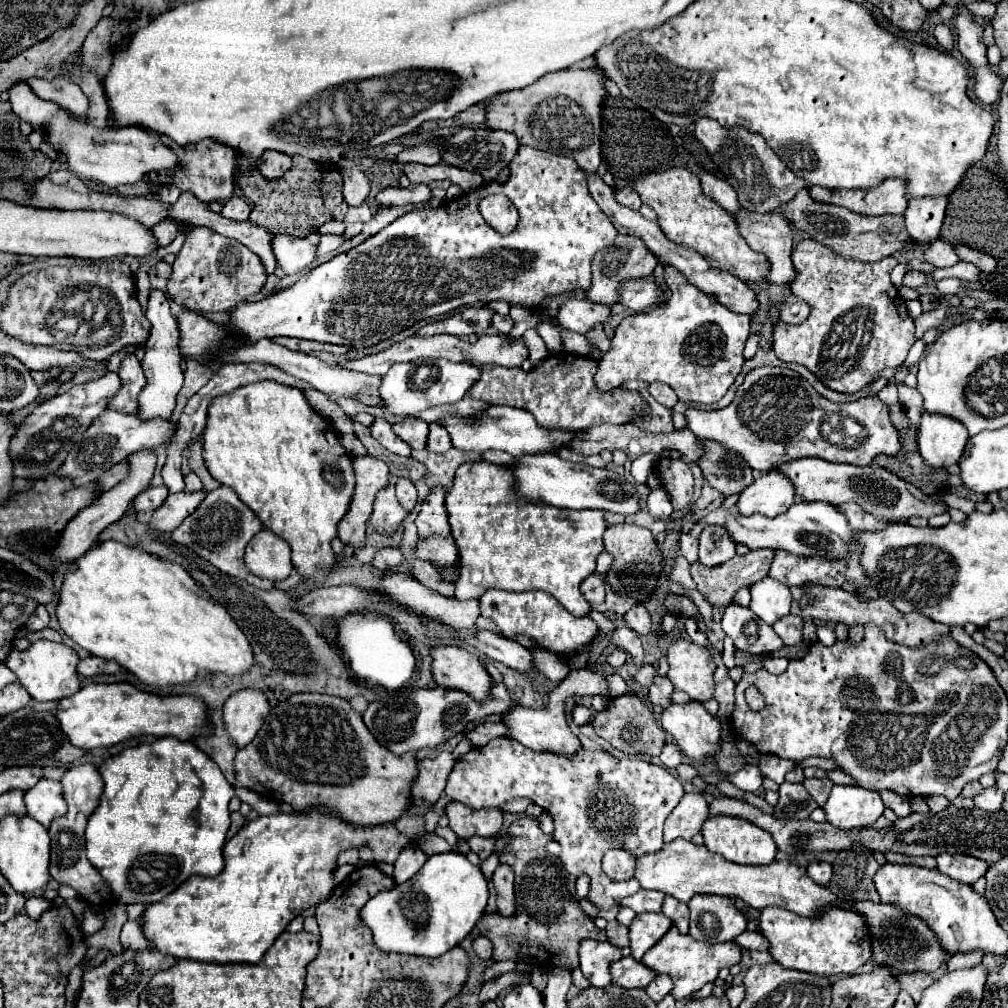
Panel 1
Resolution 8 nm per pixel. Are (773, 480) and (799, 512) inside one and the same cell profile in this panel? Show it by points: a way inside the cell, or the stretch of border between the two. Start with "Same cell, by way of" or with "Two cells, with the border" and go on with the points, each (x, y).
Two cells, with the border (739, 512), (747, 516), (761, 513), (762, 515), (774, 518), (776, 515), (787, 511), (799, 500)

